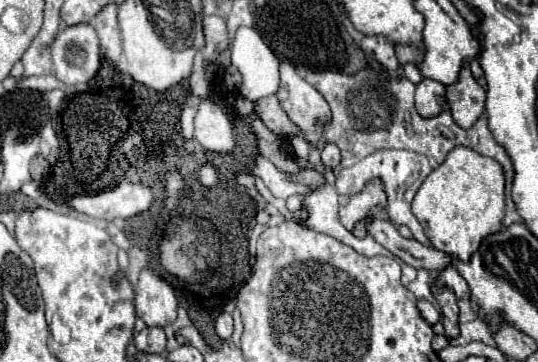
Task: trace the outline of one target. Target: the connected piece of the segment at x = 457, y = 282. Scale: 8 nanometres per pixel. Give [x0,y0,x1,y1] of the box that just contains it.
[438,267,470,299]

